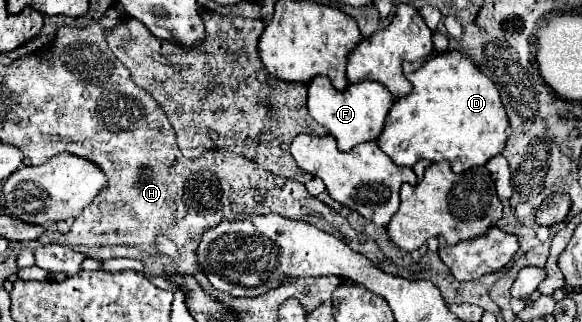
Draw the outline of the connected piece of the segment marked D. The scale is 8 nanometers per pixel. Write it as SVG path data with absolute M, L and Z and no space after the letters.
M444 51L434 53L424 61L404 61L402 63L404 77L412 83L412 91L394 101L392 111L388 111L388 121L378 137L380 149L398 165L412 167L420 159L448 161L454 173L468 171L470 167L484 165L490 157L498 155L504 149L508 139L508 117L504 107L500 107L500 95L496 93L496 85L478 69L478 65L460 51Z

